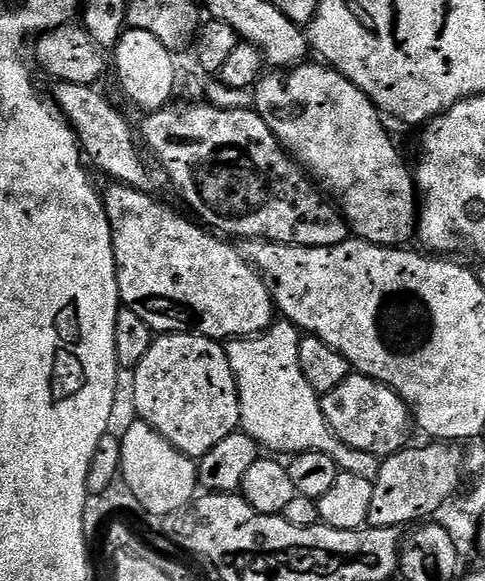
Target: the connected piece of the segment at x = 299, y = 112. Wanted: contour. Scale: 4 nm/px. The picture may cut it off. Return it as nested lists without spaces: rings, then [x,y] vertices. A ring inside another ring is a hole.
[[[305,61],[283,73],[268,73],[254,88],[255,111],[266,121],[280,146],[310,172],[311,178],[338,204],[351,234],[368,243],[399,247],[418,229],[418,192],[414,175],[404,168],[376,106],[345,75],[323,62]]]

